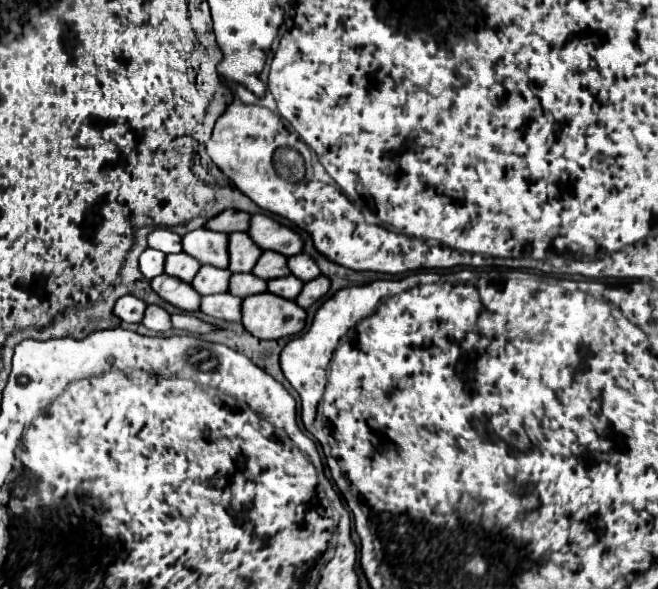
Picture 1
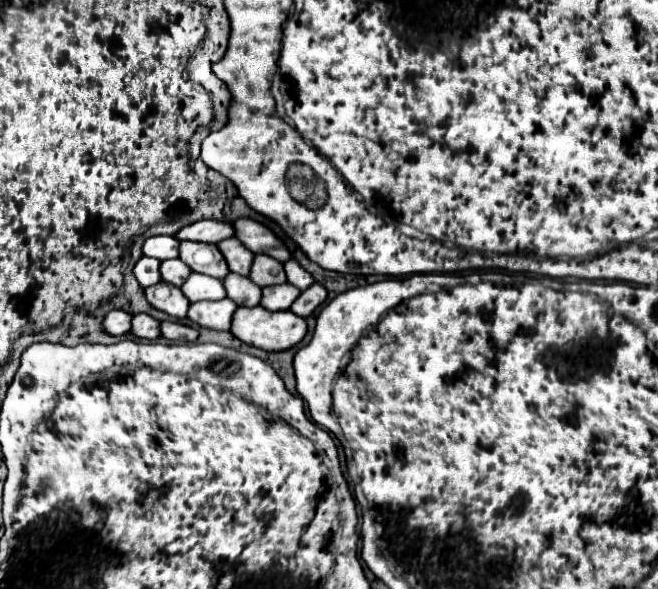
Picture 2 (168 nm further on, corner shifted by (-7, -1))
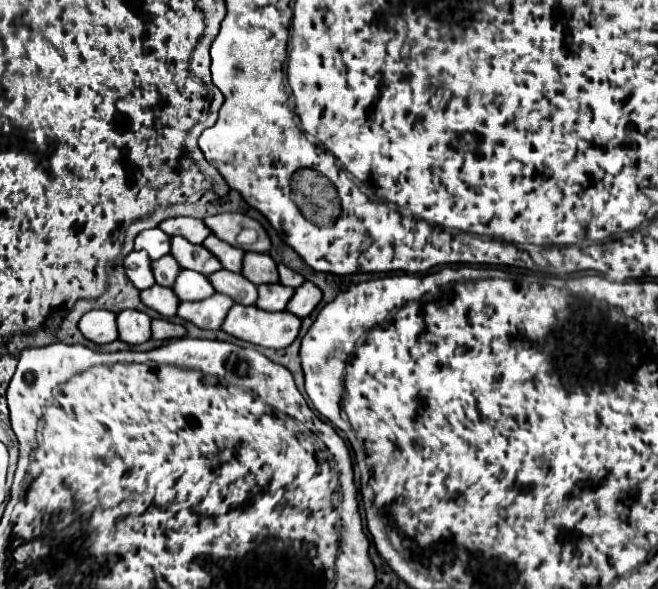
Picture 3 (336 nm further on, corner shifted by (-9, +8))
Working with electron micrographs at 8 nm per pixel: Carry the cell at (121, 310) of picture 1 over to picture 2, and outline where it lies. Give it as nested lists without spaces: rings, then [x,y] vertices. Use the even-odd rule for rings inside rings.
[[[115,309],[115,311],[109,311],[107,317],[103,319],[103,331],[109,333],[109,335],[123,335],[123,333],[129,333],[129,319],[133,315],[129,313],[121,313],[121,309]]]

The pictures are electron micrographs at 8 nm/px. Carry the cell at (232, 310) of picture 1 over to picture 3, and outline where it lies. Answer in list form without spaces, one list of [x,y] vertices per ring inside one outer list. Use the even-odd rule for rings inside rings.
[[[213,294],[199,302],[181,302],[177,314],[183,320],[193,322],[199,328],[219,330],[223,320],[227,318],[227,312],[231,310],[231,306],[233,306],[231,298],[227,298],[223,294]]]

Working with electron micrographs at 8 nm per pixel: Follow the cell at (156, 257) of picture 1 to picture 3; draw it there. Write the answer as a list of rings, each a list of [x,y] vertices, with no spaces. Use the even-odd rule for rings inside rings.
[[[131,252],[125,260],[125,272],[127,278],[139,288],[151,288],[155,284],[155,278],[151,276],[151,260],[147,260],[147,252]]]

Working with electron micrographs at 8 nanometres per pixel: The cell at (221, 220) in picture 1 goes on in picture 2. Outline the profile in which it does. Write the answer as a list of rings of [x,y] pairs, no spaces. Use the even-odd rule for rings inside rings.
[[[197,221],[175,233],[179,241],[199,241],[199,243],[219,243],[233,237],[233,225],[221,221]]]

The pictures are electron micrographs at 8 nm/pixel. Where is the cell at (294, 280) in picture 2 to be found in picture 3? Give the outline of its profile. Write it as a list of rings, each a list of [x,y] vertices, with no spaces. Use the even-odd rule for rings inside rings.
[[[279,264],[279,282],[285,284],[285,286],[291,286],[291,288],[299,288],[305,280],[303,280],[303,276],[299,272],[287,268],[285,264]]]

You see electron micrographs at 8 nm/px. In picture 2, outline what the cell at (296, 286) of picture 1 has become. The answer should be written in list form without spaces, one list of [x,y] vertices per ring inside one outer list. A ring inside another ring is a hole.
[[[283,283],[283,285],[275,285],[275,287],[265,287],[263,289],[263,299],[261,299],[261,307],[269,309],[269,311],[287,311],[293,301],[299,297],[299,289]]]

